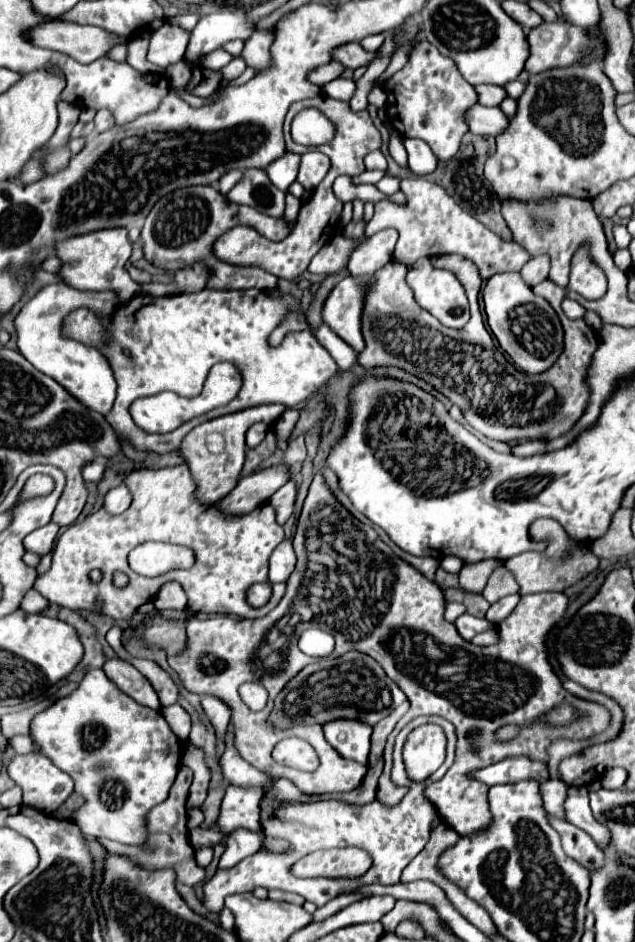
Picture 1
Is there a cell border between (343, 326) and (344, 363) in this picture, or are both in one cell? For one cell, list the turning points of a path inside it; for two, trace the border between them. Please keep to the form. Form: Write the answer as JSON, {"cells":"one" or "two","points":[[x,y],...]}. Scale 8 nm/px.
{"cells":"two","points":[[324,324],[327,324],[331,329],[333,329],[333,331],[337,335],[339,335],[339,337],[343,338],[343,341],[346,341],[358,353]]}

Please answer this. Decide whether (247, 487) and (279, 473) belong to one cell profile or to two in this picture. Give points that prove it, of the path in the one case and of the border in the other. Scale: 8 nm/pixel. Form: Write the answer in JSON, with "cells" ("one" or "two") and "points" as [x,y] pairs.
{"cells":"one","points":[[264,481]]}

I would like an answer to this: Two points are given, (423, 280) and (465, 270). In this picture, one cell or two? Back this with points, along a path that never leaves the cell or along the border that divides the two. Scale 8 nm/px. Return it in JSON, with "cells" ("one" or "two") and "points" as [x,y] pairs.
{"cells":"two","points":[[433,265],[436,268],[447,268],[458,277],[468,297],[470,315]]}

